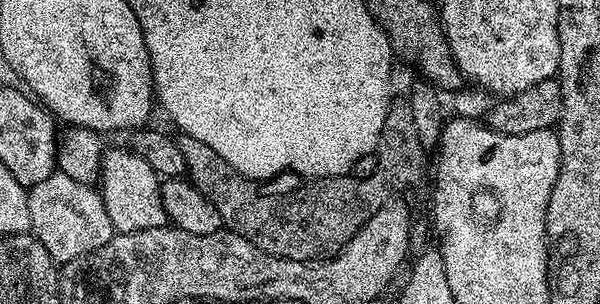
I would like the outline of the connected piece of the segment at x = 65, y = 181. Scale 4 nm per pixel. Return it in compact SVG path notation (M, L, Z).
M56 170L45 181L29 187L28 205L32 212L32 231L42 246L46 246L57 265L69 264L74 258L106 246L114 235L110 214L106 214L99 191L91 184L70 178L65 172Z

